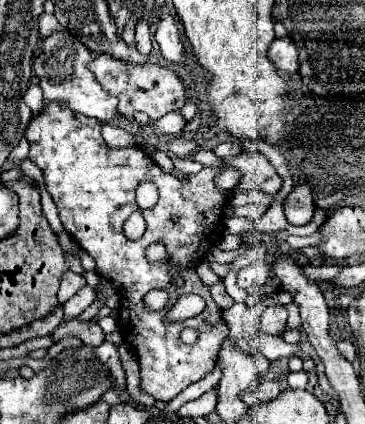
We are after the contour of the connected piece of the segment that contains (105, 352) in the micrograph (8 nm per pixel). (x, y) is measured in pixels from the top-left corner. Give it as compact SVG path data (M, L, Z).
M104 341L103 344L94 348L96 357L98 357L102 363L109 367L110 372L116 382L114 389L118 394L120 394L122 391L120 389L126 388L127 384L126 375L120 361L118 347L114 344L110 344L107 341Z

